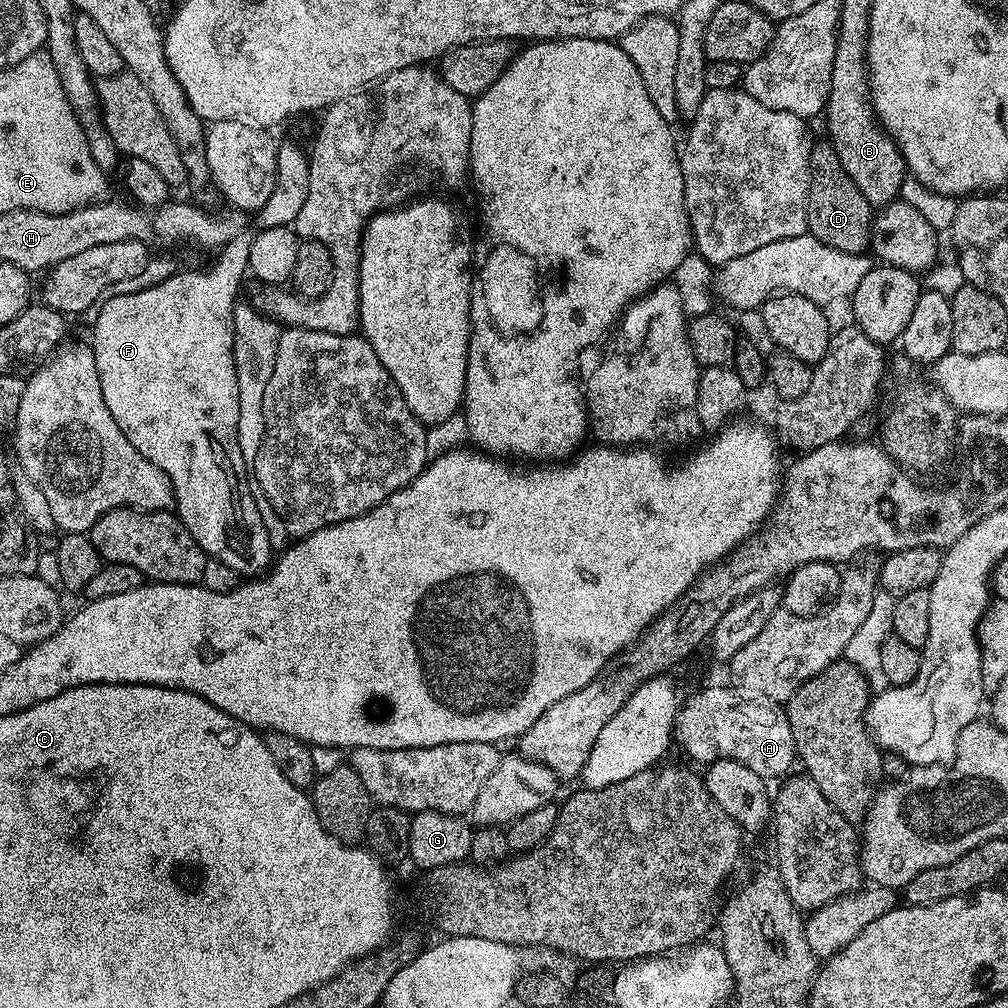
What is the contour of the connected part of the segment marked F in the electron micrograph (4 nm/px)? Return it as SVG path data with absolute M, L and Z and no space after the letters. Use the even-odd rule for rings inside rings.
M240 236L236 244L228 244L225 248L219 249L220 261L213 268L206 269L205 272L177 270L172 276L162 280L160 285L150 286L149 289L138 293L122 294L121 296L109 295L99 305L96 319L91 325L93 328L92 340L90 340L94 362L97 364L98 379L101 383L102 398L105 399L106 407L114 416L115 422L126 434L126 438L130 440L135 450L138 450L138 454L142 454L148 463L158 466L158 469L166 474L172 483L175 496L174 511L186 526L186 530L190 530L190 534L196 539L200 549L211 559L230 567L240 578L259 577L268 571L274 560L272 540L268 537L267 526L264 525L263 515L265 513L256 504L254 488L250 483L250 468L242 458L242 450L238 450L238 374L234 366L234 310L238 303L236 291L239 290L240 283L243 282L248 272L250 246L248 240Z

